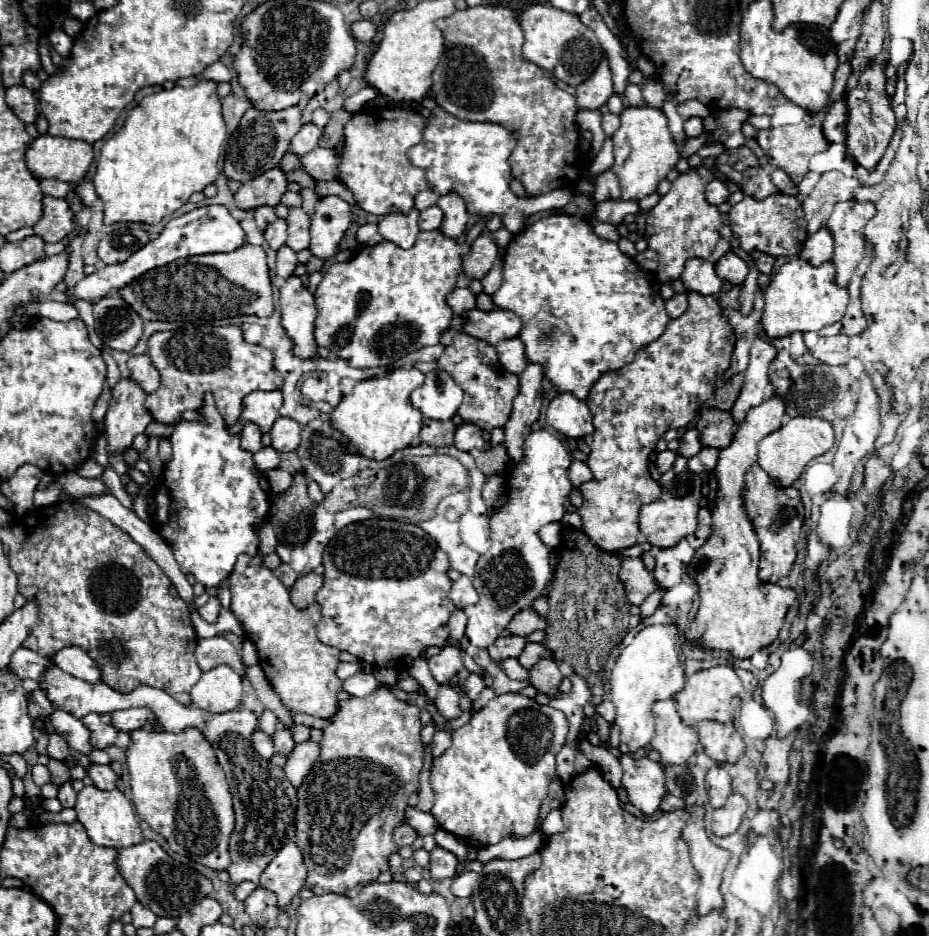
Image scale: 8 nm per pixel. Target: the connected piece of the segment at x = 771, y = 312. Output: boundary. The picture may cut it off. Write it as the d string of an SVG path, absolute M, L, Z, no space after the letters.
M795 258L779 268L765 292L765 310L763 310L763 330L769 338L783 338L797 332L819 332L821 328L843 318L849 302L845 288L835 284L835 268L831 262L821 266L811 266L803 258Z

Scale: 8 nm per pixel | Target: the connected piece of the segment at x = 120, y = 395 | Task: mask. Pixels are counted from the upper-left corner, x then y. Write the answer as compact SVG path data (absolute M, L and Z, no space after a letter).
M121 380L113 388L113 400L103 422L109 454L127 450L133 438L145 432L147 424L153 420L145 408L145 398L147 394L133 380Z

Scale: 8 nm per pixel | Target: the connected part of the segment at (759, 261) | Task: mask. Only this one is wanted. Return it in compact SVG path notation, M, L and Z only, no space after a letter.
M753 250L753 252L751 252L751 258L753 258L753 262L755 262L755 266L757 266L759 272L763 272L763 274L771 274L771 270L773 270L773 262L775 262L773 256L763 254L763 252L759 252L759 250Z

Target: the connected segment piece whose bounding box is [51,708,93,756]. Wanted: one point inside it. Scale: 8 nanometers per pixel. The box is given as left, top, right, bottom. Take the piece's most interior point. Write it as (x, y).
(72, 729)

